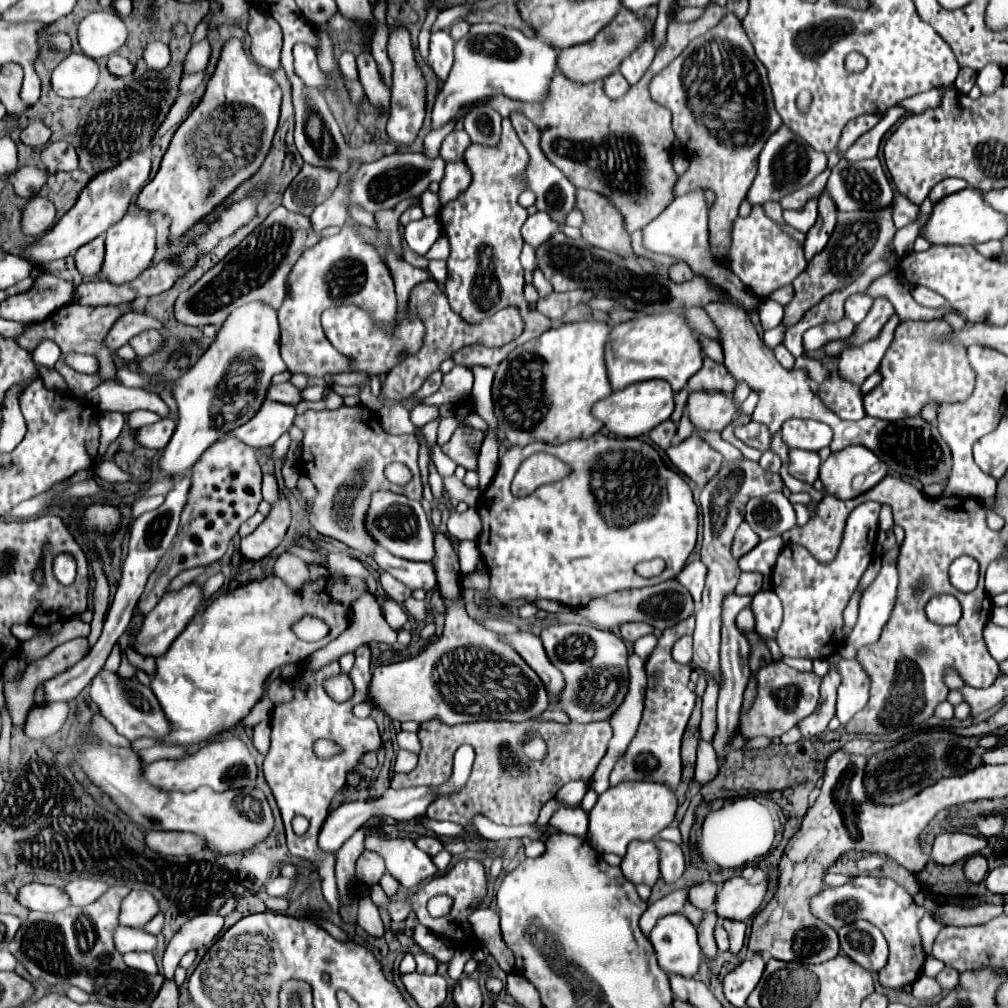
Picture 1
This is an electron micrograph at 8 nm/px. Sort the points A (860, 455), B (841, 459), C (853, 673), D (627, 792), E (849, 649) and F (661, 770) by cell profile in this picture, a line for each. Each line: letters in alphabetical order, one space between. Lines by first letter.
A B
C
D
E
F

